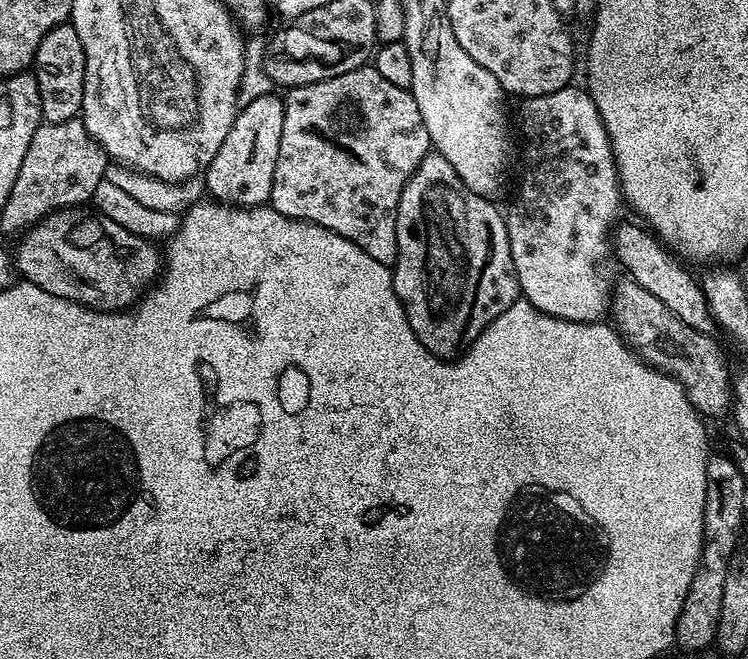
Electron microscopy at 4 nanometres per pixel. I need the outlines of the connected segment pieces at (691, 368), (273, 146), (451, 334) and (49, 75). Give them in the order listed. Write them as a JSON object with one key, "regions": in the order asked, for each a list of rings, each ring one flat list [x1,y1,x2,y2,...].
{"regions":[[[631,278,617,279,612,289,610,320,640,359,652,362,656,352,660,355,659,367,680,381,691,404,701,415,718,414,729,409,732,401,730,372,728,376,715,346,708,341,709,337,680,321,649,290,644,290]],[[276,94,254,98,237,111,230,126,230,134,218,146,218,154,202,173,213,201,237,208,258,208,272,199,274,166,278,166,278,146,282,142,283,99]],[[439,154,424,157,400,195,396,215,398,254,392,268,392,289,402,302,418,342,435,356,455,357,465,341,475,340,484,331,484,325,505,312,515,300,521,299,520,283,510,254,506,216,492,202,489,197,470,190,454,166]],[[70,22,54,26,44,37,36,51,34,75,40,99,40,115,47,123,57,124,67,120,75,120,81,115,80,107,84,97,84,47,78,38,78,30]]]}

